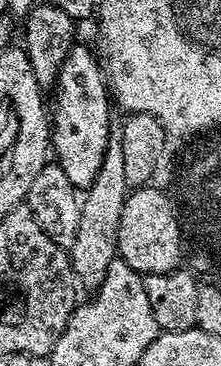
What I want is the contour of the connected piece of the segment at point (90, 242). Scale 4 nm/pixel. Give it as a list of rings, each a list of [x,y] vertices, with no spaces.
[[[112,121],[109,128],[109,144],[105,148],[105,160],[101,160],[101,172],[97,172],[97,180],[82,195],[81,220],[77,224],[77,237],[73,239],[71,267],[80,287],[88,286],[94,292],[105,280],[105,272],[109,272],[109,264],[119,252],[117,232],[121,228],[121,208],[125,208],[125,200],[129,193],[129,185],[125,178],[124,152],[121,149],[123,122]]]

